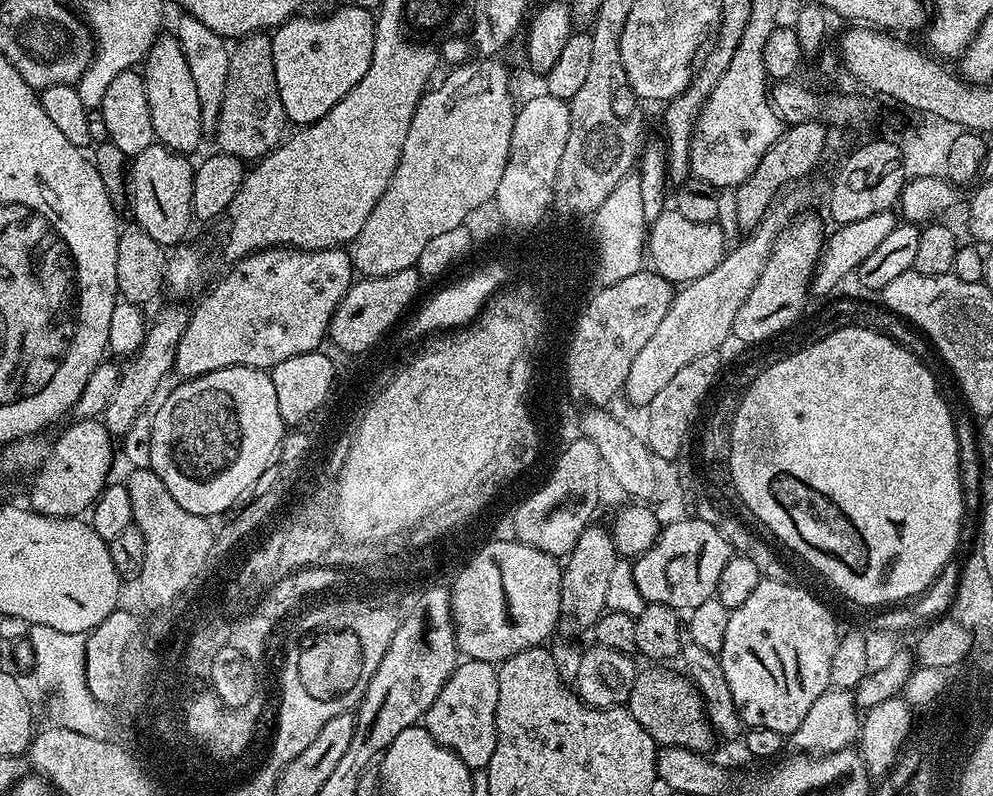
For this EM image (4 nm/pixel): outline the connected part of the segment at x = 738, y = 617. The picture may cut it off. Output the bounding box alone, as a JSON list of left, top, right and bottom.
[718,579,837,737]

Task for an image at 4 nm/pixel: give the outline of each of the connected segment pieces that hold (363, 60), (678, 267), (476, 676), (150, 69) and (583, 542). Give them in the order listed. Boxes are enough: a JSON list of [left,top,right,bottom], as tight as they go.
[[271,8,376,126],[646,207,730,286],[423,659,498,770],[142,34,206,154],[560,526,618,632]]

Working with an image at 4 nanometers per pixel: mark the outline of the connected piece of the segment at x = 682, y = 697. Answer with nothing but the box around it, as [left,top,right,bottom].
[626,666,716,754]

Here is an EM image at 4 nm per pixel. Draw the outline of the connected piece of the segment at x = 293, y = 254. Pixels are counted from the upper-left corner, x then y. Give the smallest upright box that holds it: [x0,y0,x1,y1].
[174,246,354,378]

